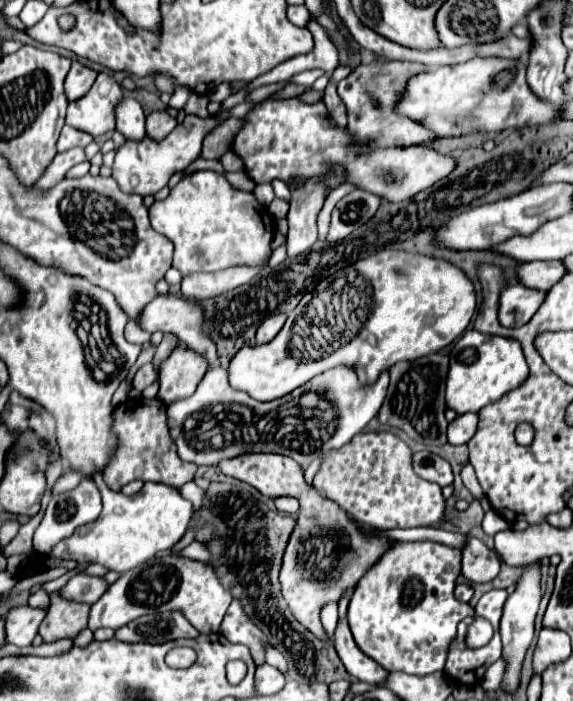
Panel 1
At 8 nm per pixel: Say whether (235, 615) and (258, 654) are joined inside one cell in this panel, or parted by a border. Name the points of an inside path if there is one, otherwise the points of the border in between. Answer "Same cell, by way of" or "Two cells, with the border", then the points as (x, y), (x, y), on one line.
Same cell, by way of (234, 634), (256, 647)

